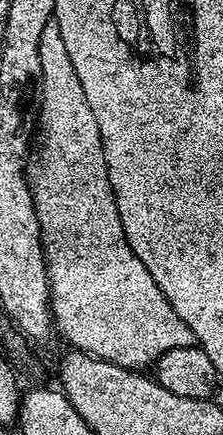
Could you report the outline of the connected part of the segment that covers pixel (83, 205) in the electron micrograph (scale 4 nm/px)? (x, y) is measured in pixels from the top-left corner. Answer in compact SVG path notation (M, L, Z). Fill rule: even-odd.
M67 63L60 64L42 64L39 136L27 161L29 191L41 228L41 245L45 249L49 312L53 315L53 328L56 336L61 336L69 344L70 350L90 353L93 357L110 361L124 369L145 371L174 347L194 344L193 332L187 323L183 323L183 319L179 319L179 315L175 315L171 303L167 303L163 291L159 291L155 279L151 279L151 271L139 263L139 255L131 251L131 243L127 243L127 235L123 235L119 207L115 207L115 195L107 175L99 123L95 123L95 115L91 107L87 107L87 95L83 95L75 67Z

